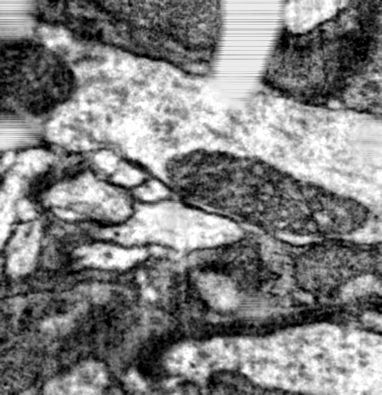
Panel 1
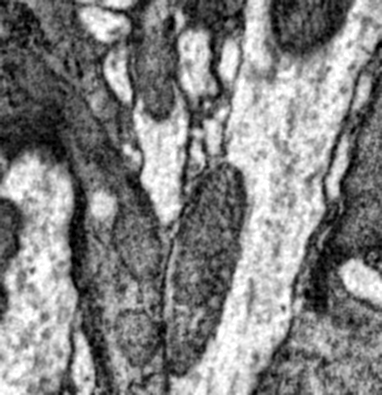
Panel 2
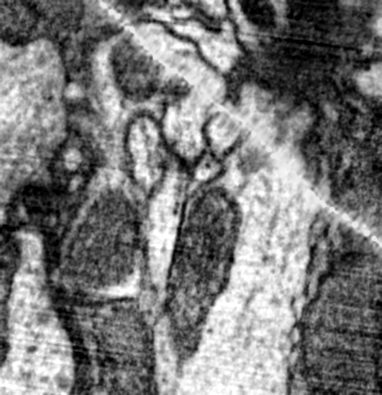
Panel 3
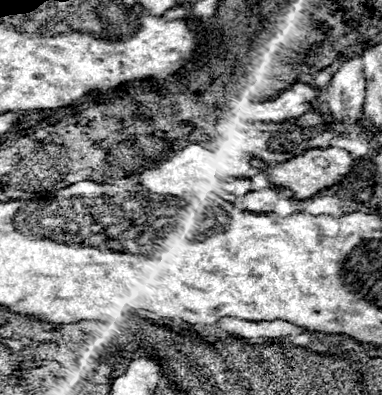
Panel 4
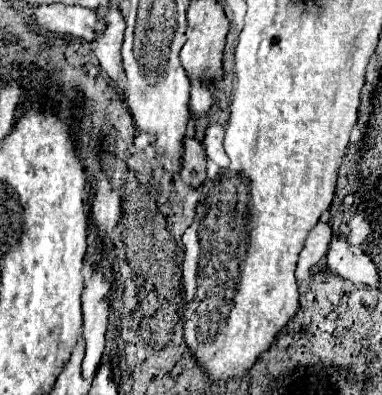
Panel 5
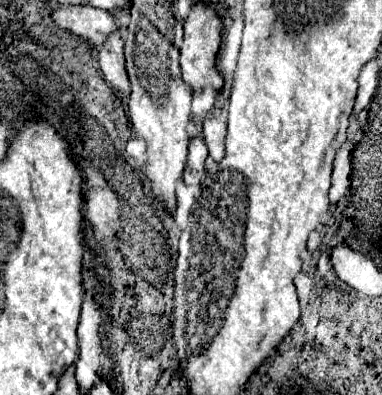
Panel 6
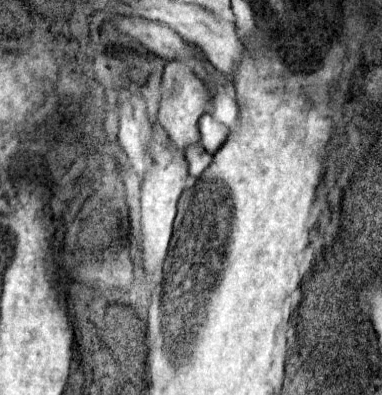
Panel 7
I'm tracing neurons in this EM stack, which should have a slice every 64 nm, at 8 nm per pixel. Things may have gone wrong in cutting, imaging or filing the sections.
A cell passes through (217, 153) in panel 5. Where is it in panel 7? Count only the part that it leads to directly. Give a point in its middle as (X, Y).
(214, 134)

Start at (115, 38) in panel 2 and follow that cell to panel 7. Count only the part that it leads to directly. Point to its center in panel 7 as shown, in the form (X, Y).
(158, 38)

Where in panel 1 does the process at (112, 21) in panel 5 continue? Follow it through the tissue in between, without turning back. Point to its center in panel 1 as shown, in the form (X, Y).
(97, 254)

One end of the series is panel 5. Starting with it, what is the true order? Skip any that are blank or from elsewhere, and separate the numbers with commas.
5, 6, 2, 4, 1, 7, 3

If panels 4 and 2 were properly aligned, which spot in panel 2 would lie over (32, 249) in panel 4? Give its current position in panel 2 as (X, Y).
(208, 359)

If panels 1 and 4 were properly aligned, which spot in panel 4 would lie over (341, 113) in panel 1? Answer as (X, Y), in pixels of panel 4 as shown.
(61, 318)

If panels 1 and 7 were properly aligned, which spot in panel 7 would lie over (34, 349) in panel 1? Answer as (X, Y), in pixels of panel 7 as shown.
(34, 46)

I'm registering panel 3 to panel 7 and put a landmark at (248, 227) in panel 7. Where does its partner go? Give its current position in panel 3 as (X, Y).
(255, 232)

